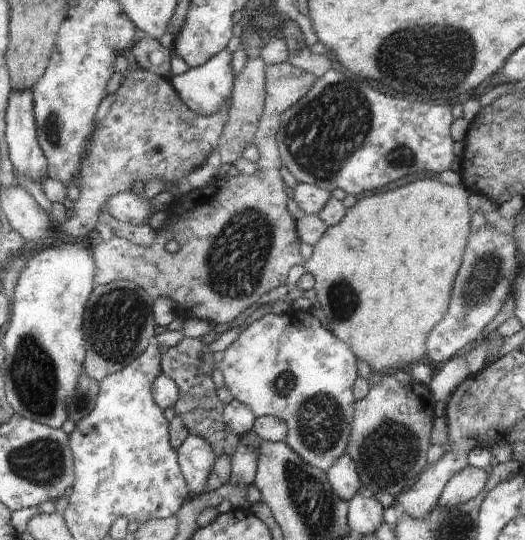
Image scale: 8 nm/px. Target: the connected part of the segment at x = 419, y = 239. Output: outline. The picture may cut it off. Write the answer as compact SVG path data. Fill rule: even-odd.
M426 177L412 181L402 187L396 187L391 191L382 191L382 193L374 193L368 197L362 197L353 207L347 208L344 219L338 225L327 227L324 235L313 246L313 254L305 260L304 267L306 272L312 273L315 279L314 289L316 291L316 299L320 302L320 309L327 317L330 326L330 333L333 333L338 339L341 339L350 348L354 357L358 360L366 362L370 371L376 373L389 373L400 370L407 363L417 364L418 361L427 353L426 340L428 333L444 319L444 315L448 313L448 305L450 305L450 291L453 291L454 279L462 258L464 250L468 243L470 235L470 218L472 209L468 205L468 197L471 191L461 183L458 187L450 187L442 181L438 181L436 177Z

